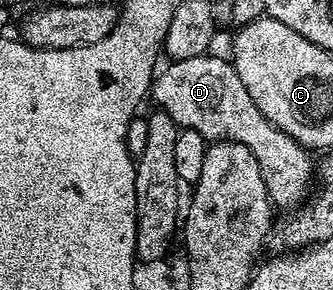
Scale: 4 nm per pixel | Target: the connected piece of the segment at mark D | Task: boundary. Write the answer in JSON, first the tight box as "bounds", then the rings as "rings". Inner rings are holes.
{"bounds":[151,53,315,207],"rings":[[[205,53],[194,59],[170,61],[165,71],[154,77],[151,87],[151,102],[162,110],[182,130],[194,130],[203,136],[206,143],[219,141],[238,142],[251,148],[251,156],[259,160],[261,175],[274,207],[289,206],[315,178],[315,158],[294,138],[287,136],[255,108],[251,92],[243,88],[232,61],[215,59]]]}

